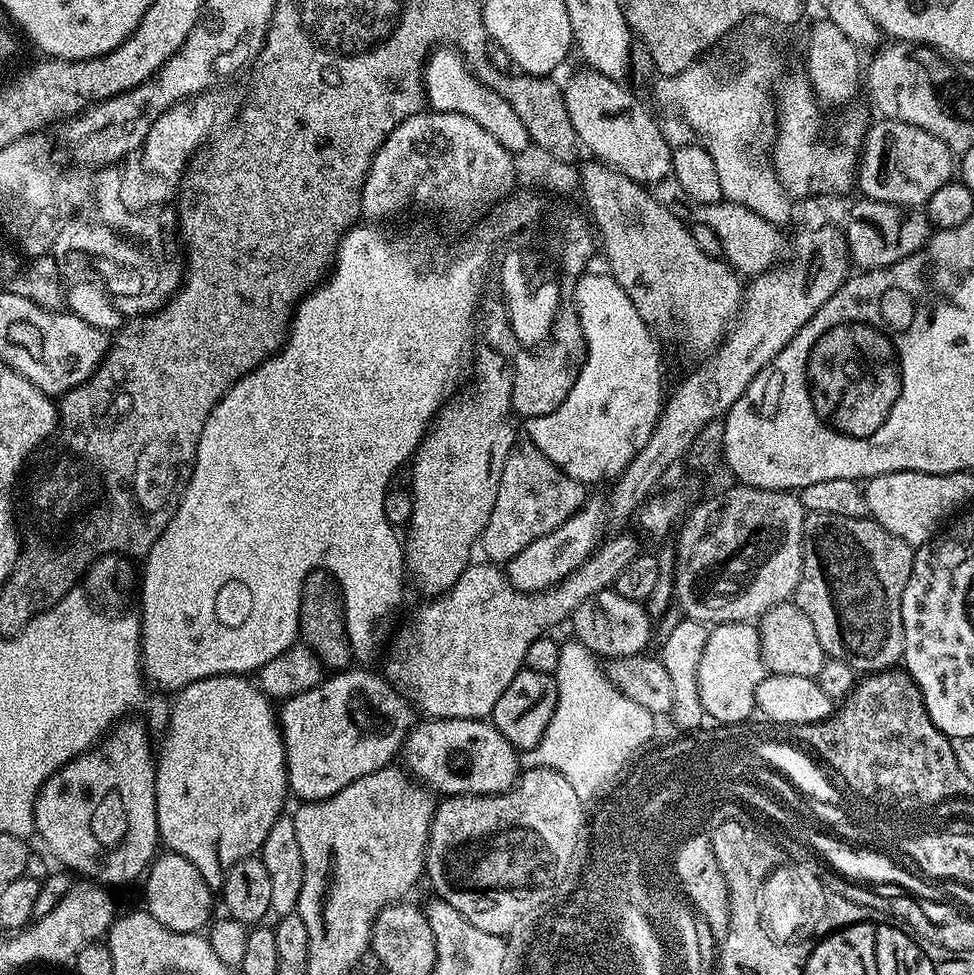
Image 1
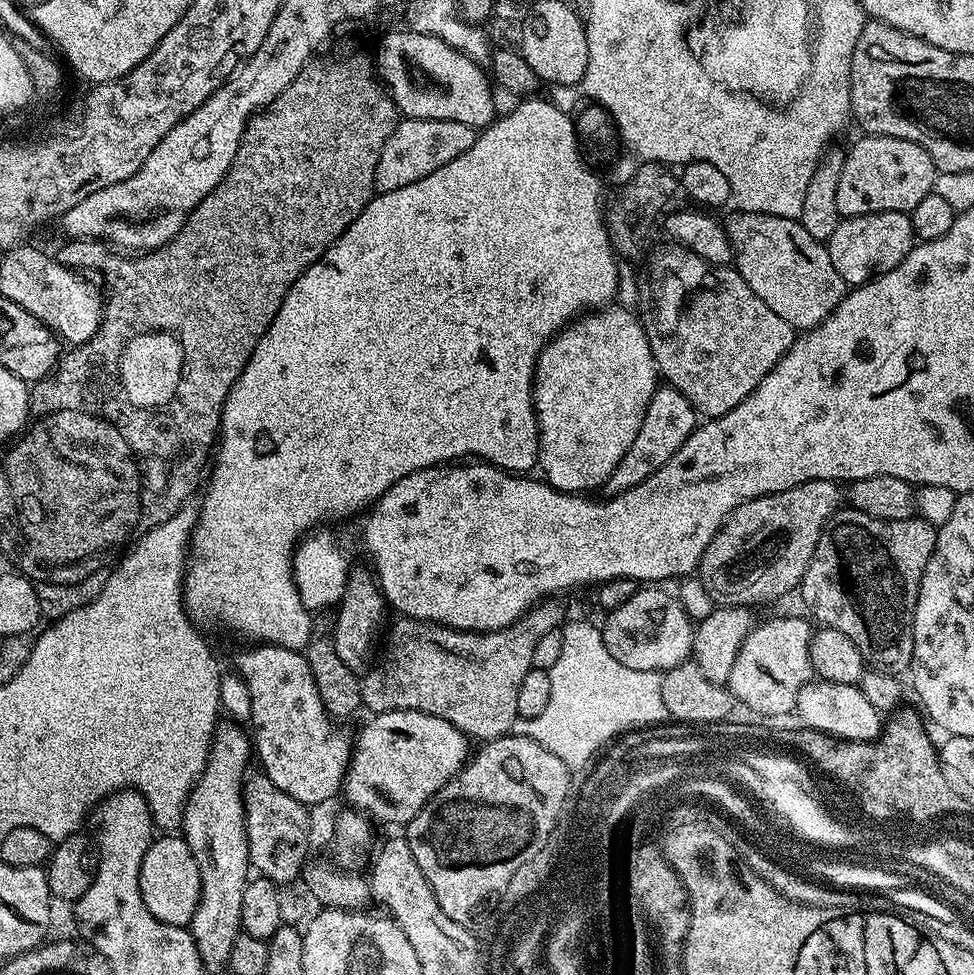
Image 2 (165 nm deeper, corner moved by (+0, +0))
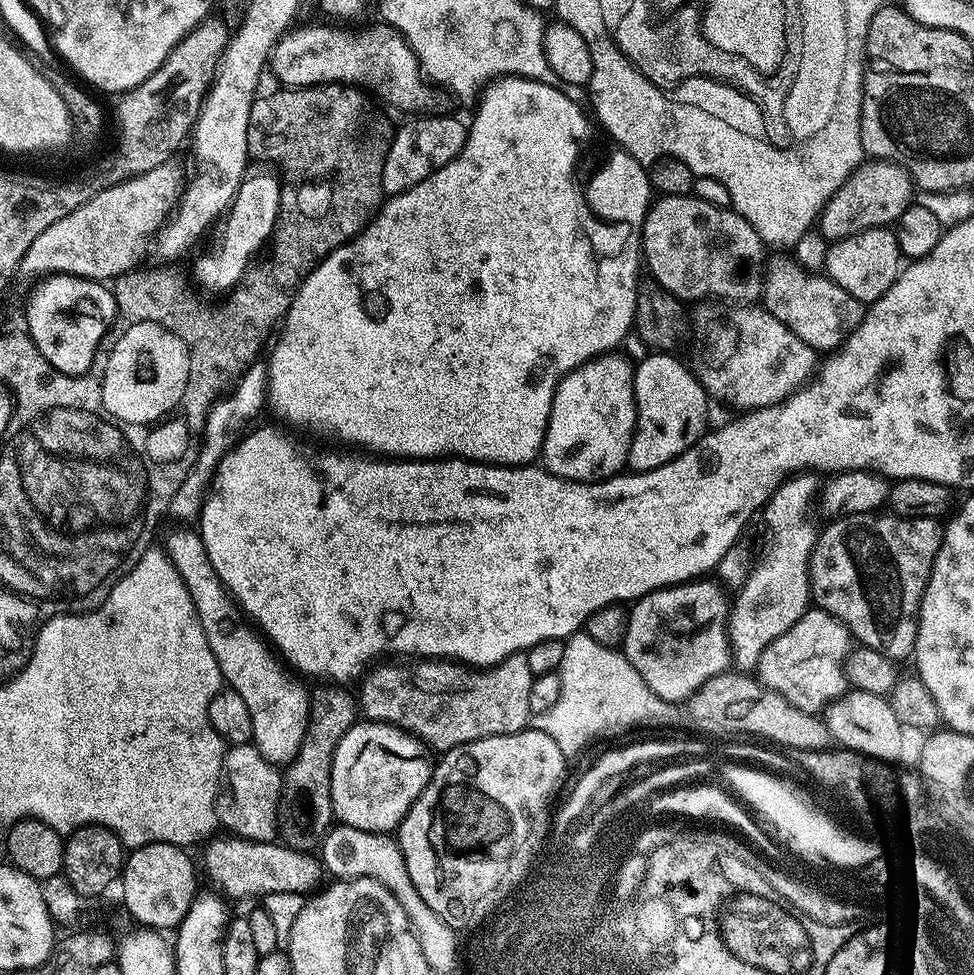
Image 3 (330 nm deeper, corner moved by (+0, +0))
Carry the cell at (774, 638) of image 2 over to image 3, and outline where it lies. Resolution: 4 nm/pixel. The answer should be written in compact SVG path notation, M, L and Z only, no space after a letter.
M812 606L802 614L802 618L798 618L798 622L794 622L794 626L790 626L790 630L786 630L786 634L778 634L778 638L774 638L774 642L770 642L766 650L762 650L762 658L757 662L755 671L758 673L760 683L782 694L788 702L798 706L798 710L820 714L829 704L835 703L849 691L846 665L853 648L854 637L848 631L848 627L828 612Z

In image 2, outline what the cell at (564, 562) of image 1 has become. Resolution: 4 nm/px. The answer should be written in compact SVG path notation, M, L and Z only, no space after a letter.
M657 387L650 406L646 410L646 418L642 418L642 426L634 437L634 442L630 442L630 450L626 450L626 454L622 454L622 462L618 462L618 466L610 474L606 485L607 495L616 496L619 492L625 492L638 486L638 482L646 482L646 478L650 478L650 474L654 474L662 466L666 466L666 462L670 462L670 458L674 458L674 454L684 445L686 438L690 438L690 434L697 426L696 409L677 388Z

